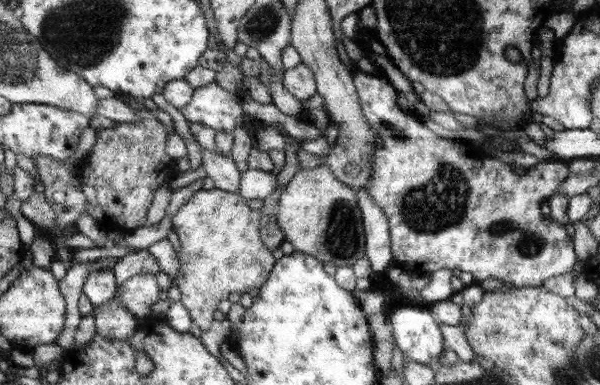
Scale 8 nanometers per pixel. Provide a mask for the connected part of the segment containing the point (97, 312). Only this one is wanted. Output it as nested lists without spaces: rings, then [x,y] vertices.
[[[117,289],[115,297],[111,298],[106,304],[96,307],[93,311],[95,318],[95,330],[99,335],[107,337],[107,339],[129,339],[138,329],[138,320],[131,311],[125,309],[126,305],[117,297]]]

